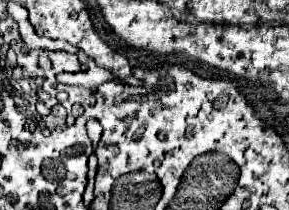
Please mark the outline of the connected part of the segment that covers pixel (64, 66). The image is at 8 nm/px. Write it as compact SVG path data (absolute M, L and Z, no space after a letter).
M69 54L69 56L63 56L63 62L51 62L52 72L57 74L57 72L79 72L81 71L81 66L76 54Z

